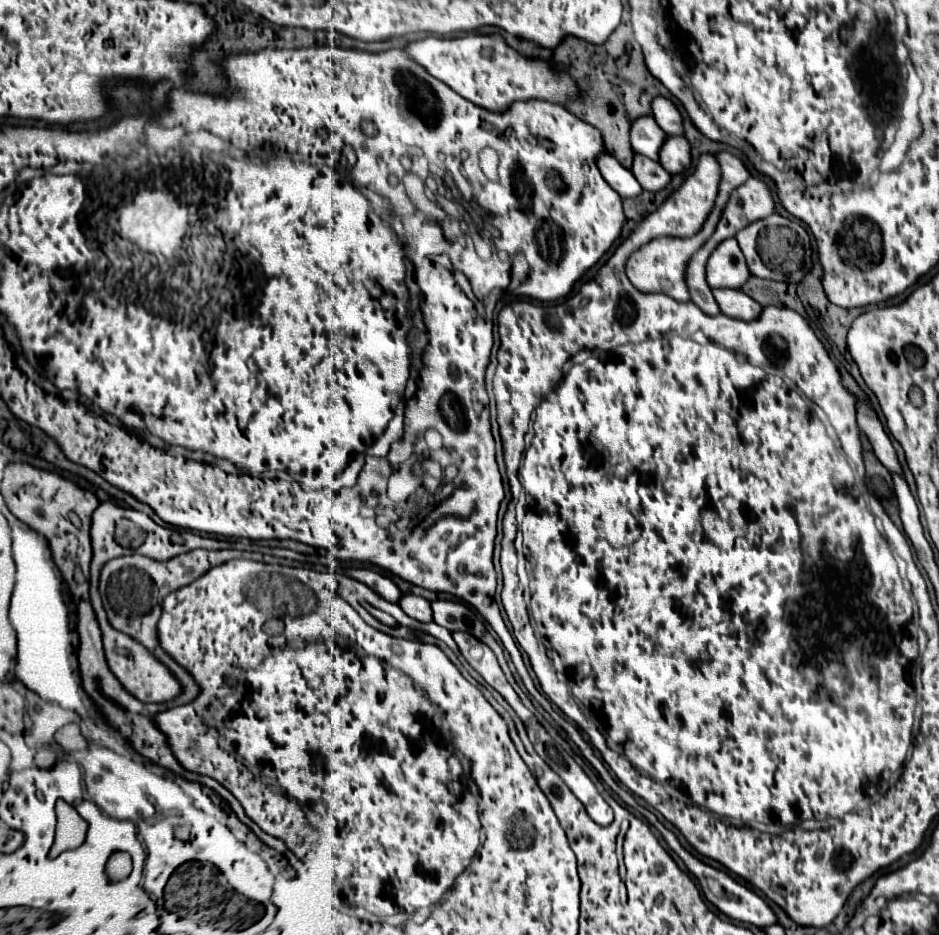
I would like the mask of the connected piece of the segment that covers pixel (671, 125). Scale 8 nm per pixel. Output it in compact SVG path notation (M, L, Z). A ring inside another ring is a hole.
M654 98L654 106L652 106L652 116L654 120L662 126L662 130L666 130L670 136L684 136L684 122L680 116L678 106L668 100L668 98Z

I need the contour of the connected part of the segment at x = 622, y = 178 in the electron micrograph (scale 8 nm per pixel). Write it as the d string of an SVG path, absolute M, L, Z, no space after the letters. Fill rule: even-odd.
M612 154L598 158L598 166L600 166L606 182L610 182L610 186L614 190L618 190L618 194L622 198L638 198L644 192L642 186L638 184L638 180L634 178L634 174L630 170L626 170Z

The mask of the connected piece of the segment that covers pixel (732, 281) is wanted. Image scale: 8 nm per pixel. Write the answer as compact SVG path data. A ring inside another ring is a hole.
M736 238L724 240L714 250L706 274L712 288L742 288L750 280L750 268Z

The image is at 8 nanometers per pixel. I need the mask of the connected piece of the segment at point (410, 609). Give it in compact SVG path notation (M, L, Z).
M406 594L406 596L402 596L402 602L398 602L398 604L408 616L416 618L418 622L432 622L432 606L426 598Z

